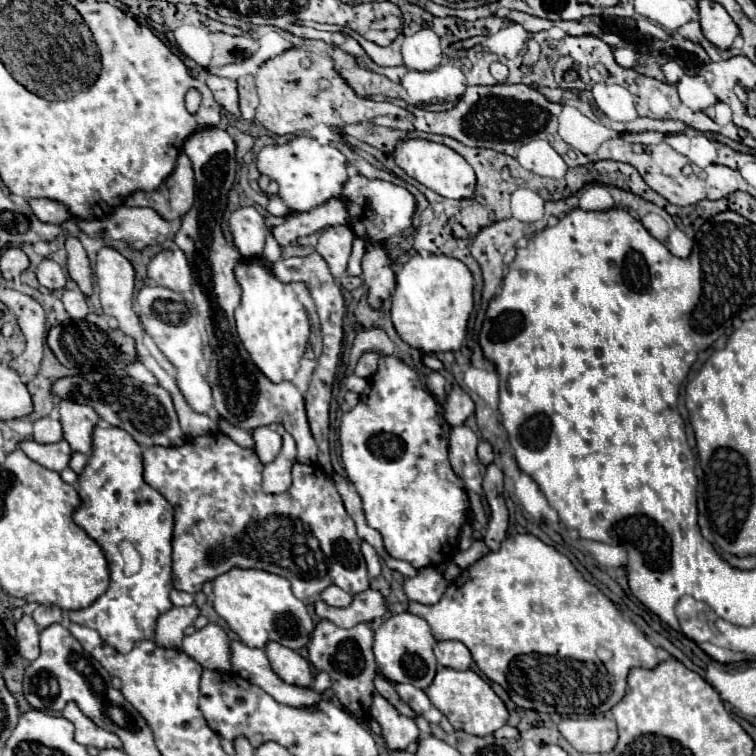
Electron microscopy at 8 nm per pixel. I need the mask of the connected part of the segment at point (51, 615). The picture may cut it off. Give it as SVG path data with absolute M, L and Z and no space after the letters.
M40 604L40 606L34 610L32 618L36 620L36 624L38 624L40 628L46 628L46 626L50 626L50 624L54 624L54 622L62 622L64 610L58 608L58 606L42 606L42 604Z

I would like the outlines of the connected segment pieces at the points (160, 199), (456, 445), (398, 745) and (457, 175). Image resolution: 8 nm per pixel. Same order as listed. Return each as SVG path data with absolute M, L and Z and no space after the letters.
M182 152L174 172L154 192L134 192L126 198L126 206L150 206L166 220L184 216L194 204L194 170L190 158Z
M456 426L450 432L450 464L454 472L464 480L468 490L480 492L486 466L476 454L478 436L468 426Z
M374 694L370 716L382 726L382 738L388 748L404 750L410 742L416 742L420 730L412 718L402 716L384 696Z
M404 138L398 140L394 148L394 160L410 178L418 180L420 184L438 192L444 198L460 200L460 198L470 198L474 194L474 186L476 186L474 170L458 152L454 152L444 144L424 140L424 138Z

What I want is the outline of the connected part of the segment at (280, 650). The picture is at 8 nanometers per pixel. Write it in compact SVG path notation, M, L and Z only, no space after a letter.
M270 640L270 644L266 644L264 648L272 670L288 684L298 684L298 686L308 686L312 682L312 674L310 674L310 664L306 658L302 658L298 652L294 652L292 648L286 648L274 640Z

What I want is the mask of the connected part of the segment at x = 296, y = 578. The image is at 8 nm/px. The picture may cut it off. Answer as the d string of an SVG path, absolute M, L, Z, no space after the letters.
M222 432L188 438L182 446L172 446L172 448L148 446L148 448L144 448L144 480L150 486L160 488L162 494L166 496L166 500L174 506L174 538L172 538L172 584L174 584L174 588L196 594L196 592L200 592L200 588L202 588L202 584L206 580L214 580L216 576L228 572L230 568L240 566L240 568L260 568L260 570L274 572L274 574L280 574L280 576L288 578L290 584L292 584L294 596L298 596L300 600L308 600L308 598L318 596L330 584L336 584L336 586L340 586L342 590L346 590L350 594L358 594L358 592L366 590L370 586L370 578L368 578L368 572L366 572L364 556L360 552L362 540L358 538L354 520L348 516L348 512L346 512L346 508L342 504L342 498L340 498L334 482L326 476L326 472L320 466L296 462L294 468L292 468L292 486L282 494L270 496L270 494L262 492L262 468L264 468L264 464L258 460L258 456L256 456L256 452L252 448L238 446L230 436L226 436Z

